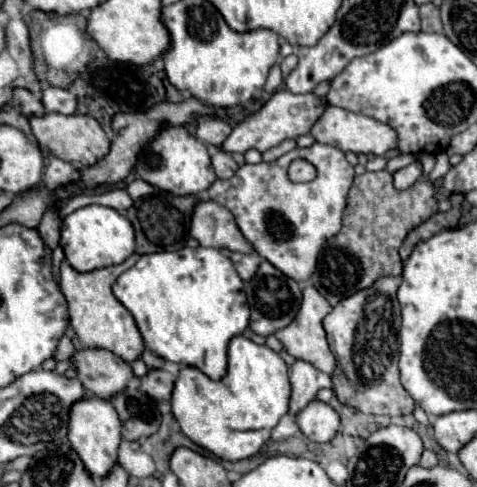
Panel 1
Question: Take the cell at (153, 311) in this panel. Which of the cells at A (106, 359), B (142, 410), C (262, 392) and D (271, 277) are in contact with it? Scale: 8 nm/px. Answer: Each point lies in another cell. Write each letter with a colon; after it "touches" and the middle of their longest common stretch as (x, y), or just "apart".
A: apart
B: apart
C: touches (226, 366)
D: touches (247, 303)

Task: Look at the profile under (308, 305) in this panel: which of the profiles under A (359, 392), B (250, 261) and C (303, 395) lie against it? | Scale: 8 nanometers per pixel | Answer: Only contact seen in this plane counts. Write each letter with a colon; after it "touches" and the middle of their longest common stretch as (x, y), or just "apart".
A: touches (328, 342)
B: apart
C: touches (314, 365)

